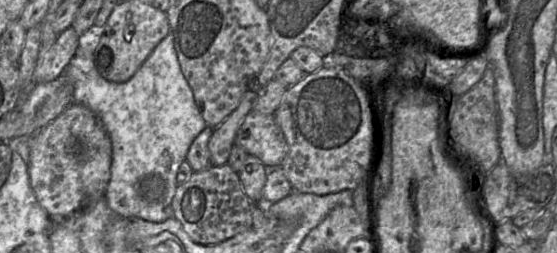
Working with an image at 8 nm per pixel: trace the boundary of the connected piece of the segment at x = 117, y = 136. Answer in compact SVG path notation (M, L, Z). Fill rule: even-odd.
M171 32L156 46L156 48L153 50L151 55L145 60L145 62L141 65L141 67L138 69L135 75L125 83L110 82L104 79L99 74L94 64L94 51L96 45L97 45L97 41L85 40L83 39L82 36L80 36L80 44L75 52L75 55L70 60L64 72L57 79L53 81L36 84L33 87L33 89L30 91L28 97L20 102L18 109L20 109L20 111L23 114L34 113L41 105L43 105L47 101L47 99L51 95L53 95L58 90L58 88L63 83L67 81L70 82L74 87L73 102L84 105L87 108L89 108L91 111L93 111L100 118L102 124L104 125L111 139L111 144L112 144L111 173L110 173L110 180L108 182L108 186L105 191L105 199L108 206L113 211L115 211L116 213L122 216L139 218L150 222L163 222L173 216L172 200L178 186L177 171L179 169L179 166L183 161L187 161L186 156L193 140L207 126L207 124L195 103L193 91L182 73L178 56L174 46L174 38Z

